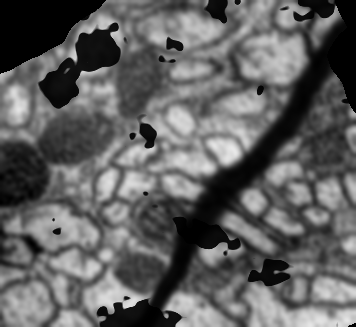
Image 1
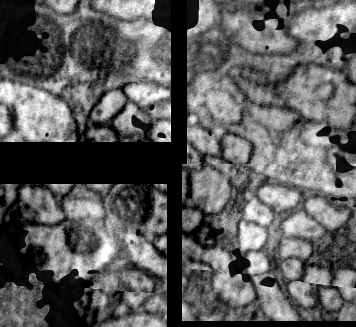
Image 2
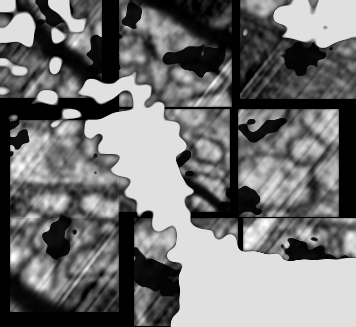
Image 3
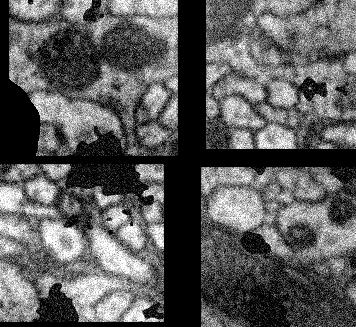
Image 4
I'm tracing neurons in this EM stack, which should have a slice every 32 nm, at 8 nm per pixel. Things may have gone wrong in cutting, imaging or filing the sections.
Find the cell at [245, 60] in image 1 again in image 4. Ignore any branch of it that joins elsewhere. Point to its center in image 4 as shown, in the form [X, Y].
[342, 22]

